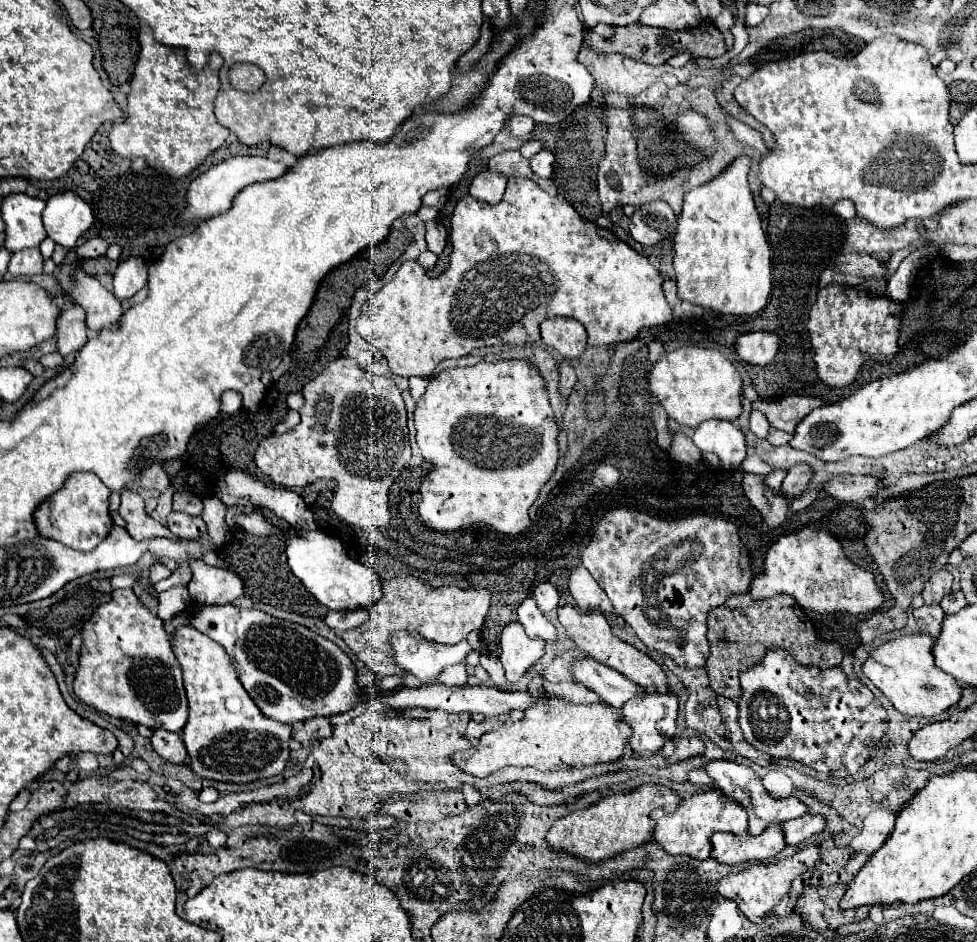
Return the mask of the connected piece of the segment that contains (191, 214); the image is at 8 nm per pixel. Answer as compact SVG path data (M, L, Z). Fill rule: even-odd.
M231 157L219 165L209 167L203 175L199 175L195 181L191 181L189 191L187 191L187 209L181 215L181 221L189 221L189 219L209 219L213 215L225 213L231 203L233 197L245 187L245 185L253 185L255 181L271 181L281 177L283 173L287 173L289 165L287 163L279 163L279 161L271 161L267 157Z

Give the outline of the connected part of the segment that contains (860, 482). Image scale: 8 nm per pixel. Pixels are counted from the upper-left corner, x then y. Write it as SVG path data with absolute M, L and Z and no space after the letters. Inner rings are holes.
M839 475L825 487L825 491L845 503L863 503L865 499L875 499L877 493L885 489L883 479L873 475Z

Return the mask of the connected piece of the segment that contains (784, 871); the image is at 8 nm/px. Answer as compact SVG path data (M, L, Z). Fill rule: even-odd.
M807 845L805 849L797 851L793 857L785 859L785 861L777 861L777 863L769 863L769 865L753 865L741 873L731 873L727 877L723 877L717 885L719 895L723 895L725 899L733 899L737 903L737 907L741 909L741 913L753 921L759 923L771 909L775 909L779 905L779 901L789 893L791 883L797 875L805 873L809 867L813 867L819 861L819 851L815 845Z

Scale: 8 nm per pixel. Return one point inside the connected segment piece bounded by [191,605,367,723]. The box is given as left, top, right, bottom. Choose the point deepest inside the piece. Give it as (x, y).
(293, 674)

